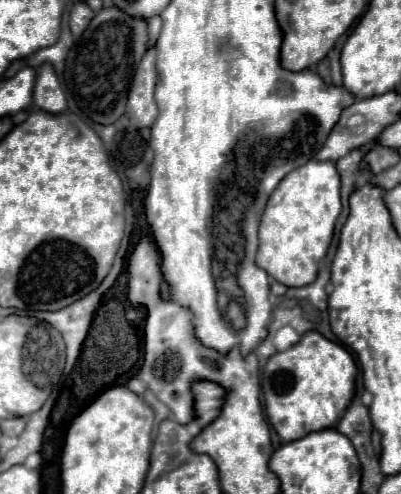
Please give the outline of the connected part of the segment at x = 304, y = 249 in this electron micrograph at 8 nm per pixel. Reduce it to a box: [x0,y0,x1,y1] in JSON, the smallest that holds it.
[257,159,341,287]

